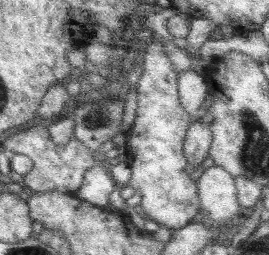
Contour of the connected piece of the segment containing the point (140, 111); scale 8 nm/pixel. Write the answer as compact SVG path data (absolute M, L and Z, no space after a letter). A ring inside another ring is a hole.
M152 43L146 49L144 71L138 81L138 102L134 124L128 131L126 148L131 178L127 183L140 193L140 211L146 219L175 231L200 219L200 200L197 184L186 172L183 141L193 120L178 97L177 80L180 74L166 57L160 43Z

